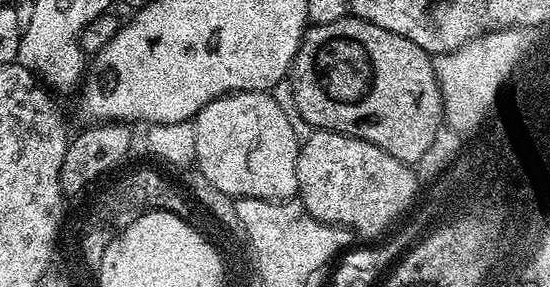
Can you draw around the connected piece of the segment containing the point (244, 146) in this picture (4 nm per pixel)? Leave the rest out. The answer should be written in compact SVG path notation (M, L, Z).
M234 91L221 99L210 101L196 116L196 162L206 181L222 193L237 199L274 199L288 201L299 192L298 153L301 140L297 139L286 113L282 113L276 98L267 91Z

